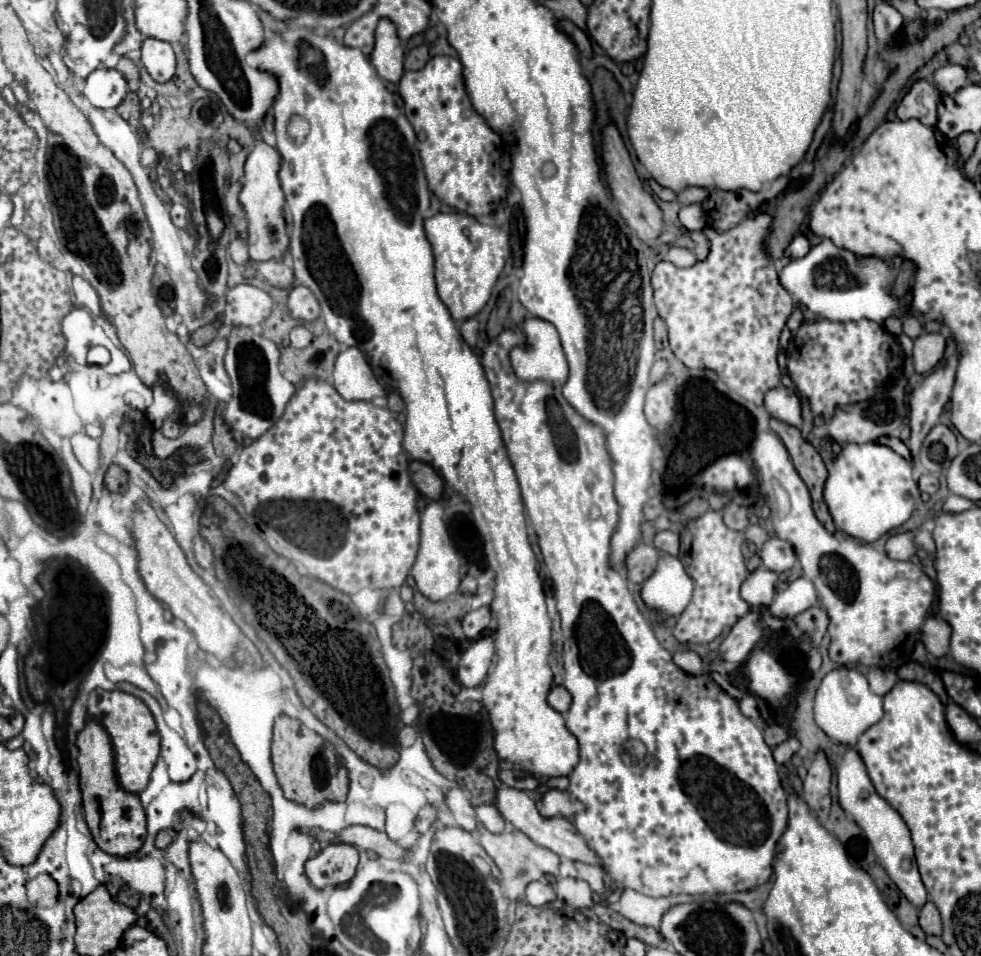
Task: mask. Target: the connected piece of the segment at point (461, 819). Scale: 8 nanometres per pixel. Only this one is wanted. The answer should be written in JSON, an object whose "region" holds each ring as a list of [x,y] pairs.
{"region":[[[449,788],[447,794],[445,794],[445,802],[449,806],[449,810],[453,812],[457,824],[469,832],[475,830],[477,826],[477,820],[475,820],[475,808],[471,806],[469,798],[465,796],[463,790],[459,788]]]}

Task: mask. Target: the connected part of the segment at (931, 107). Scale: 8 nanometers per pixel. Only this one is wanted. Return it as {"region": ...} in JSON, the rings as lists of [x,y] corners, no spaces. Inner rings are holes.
{"region":[[[919,80],[911,86],[909,94],[897,106],[897,116],[901,120],[917,118],[925,126],[935,126],[937,124],[939,96],[941,94],[927,80]]]}

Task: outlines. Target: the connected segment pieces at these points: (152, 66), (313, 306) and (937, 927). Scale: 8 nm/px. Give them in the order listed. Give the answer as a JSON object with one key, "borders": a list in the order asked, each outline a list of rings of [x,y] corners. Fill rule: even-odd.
{"borders":[[[[145,38],[141,46],[141,62],[155,82],[167,82],[175,74],[175,54],[169,42]]],[[[293,286],[289,290],[289,298],[287,298],[287,308],[289,314],[297,320],[303,322],[313,322],[319,316],[319,308],[317,308],[317,298],[313,296],[313,292],[309,292],[309,288],[305,286]]],[[[927,902],[927,904],[921,908],[919,926],[925,930],[925,934],[941,936],[941,916],[939,916],[939,912],[937,912],[937,908],[935,908],[933,902]]]]}

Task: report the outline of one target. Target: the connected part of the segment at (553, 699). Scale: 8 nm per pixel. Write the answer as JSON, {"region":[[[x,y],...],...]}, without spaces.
{"region":[[[553,686],[551,694],[549,694],[549,704],[559,710],[561,714],[565,714],[571,706],[571,694],[563,688],[563,686]]]}

